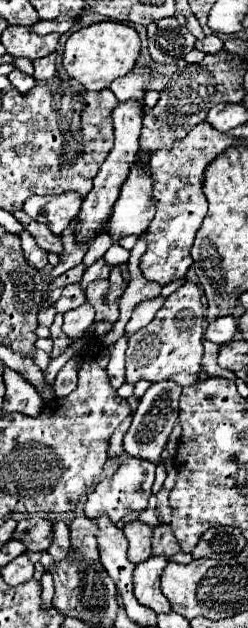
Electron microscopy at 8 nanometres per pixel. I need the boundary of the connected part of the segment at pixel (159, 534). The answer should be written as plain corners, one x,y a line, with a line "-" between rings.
170,524
156,526
152,548
154,548
154,554
166,554
168,558
172,558
180,550
180,544
178,544
178,540
176,540

